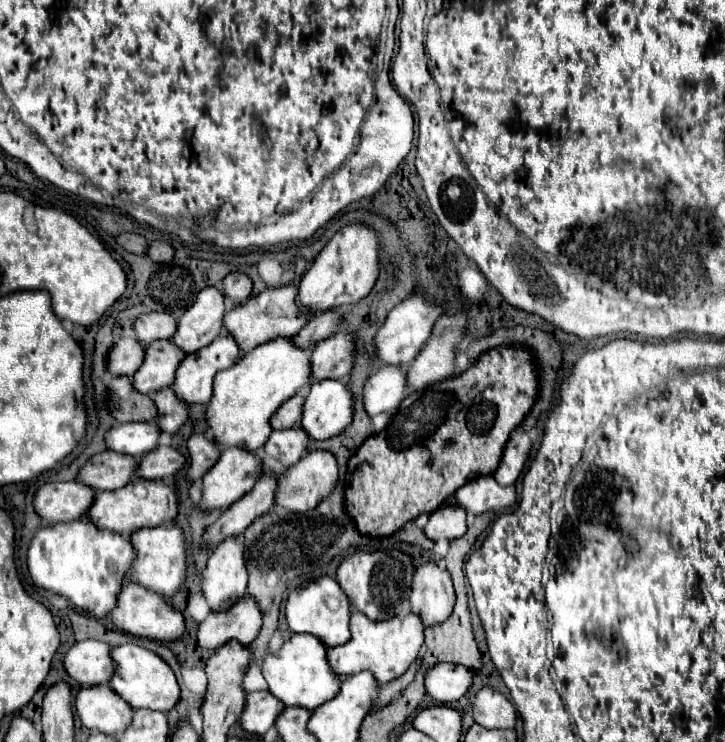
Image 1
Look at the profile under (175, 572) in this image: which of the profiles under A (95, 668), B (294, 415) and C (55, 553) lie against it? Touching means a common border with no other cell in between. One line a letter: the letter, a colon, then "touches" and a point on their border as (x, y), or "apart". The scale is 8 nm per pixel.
A: apart
B: apart
C: touches (135, 558)

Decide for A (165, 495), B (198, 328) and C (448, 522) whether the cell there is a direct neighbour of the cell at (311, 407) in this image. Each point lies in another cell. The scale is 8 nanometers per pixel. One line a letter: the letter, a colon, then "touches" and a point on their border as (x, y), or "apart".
A: apart
B: apart
C: apart

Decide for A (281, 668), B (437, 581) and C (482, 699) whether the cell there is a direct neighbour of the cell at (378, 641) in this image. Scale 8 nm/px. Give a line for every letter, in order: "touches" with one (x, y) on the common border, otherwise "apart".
A: touches (332, 665)
B: touches (417, 615)
C: apart

